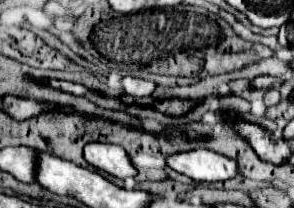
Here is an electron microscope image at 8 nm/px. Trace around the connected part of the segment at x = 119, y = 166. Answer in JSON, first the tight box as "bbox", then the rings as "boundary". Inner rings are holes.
{"bbox":[84,143,136,179],"boundary":[[[88,143],[84,147],[84,159],[96,167],[98,171],[104,171],[112,177],[126,179],[134,177],[136,169],[130,163],[126,151],[120,145],[106,145],[106,143]]]}

